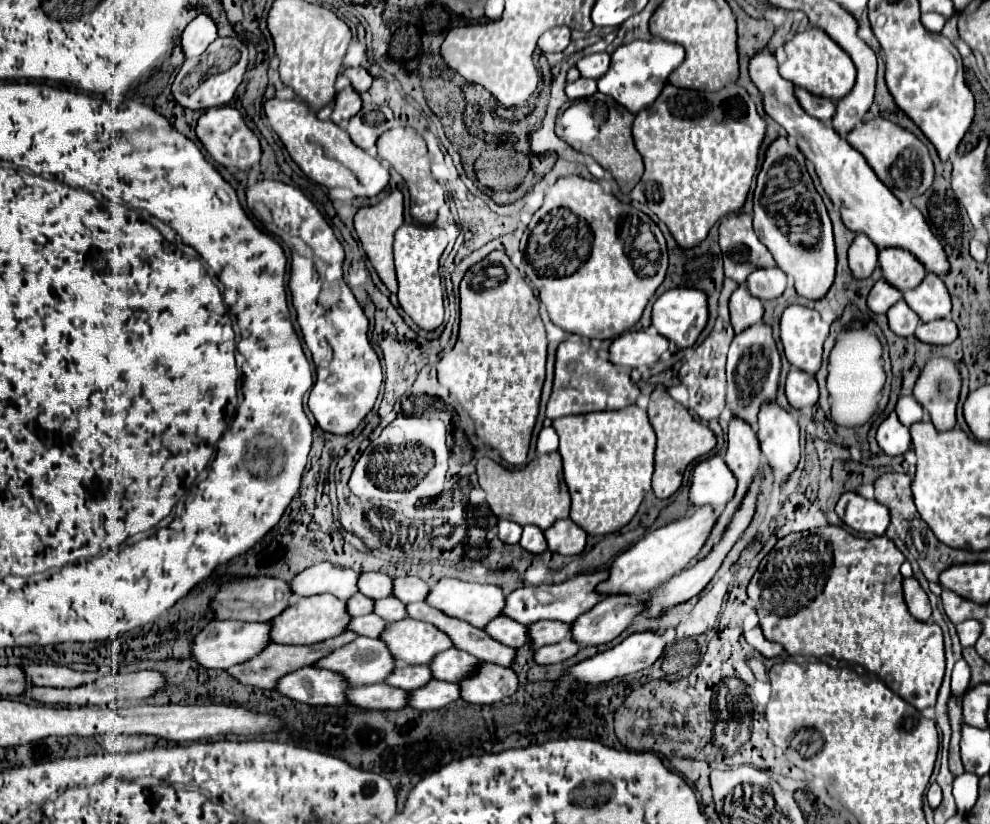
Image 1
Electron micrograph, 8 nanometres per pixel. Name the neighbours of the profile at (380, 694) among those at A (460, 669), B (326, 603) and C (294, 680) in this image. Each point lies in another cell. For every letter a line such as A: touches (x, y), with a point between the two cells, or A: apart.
A: apart
B: apart
C: touches (345, 693)

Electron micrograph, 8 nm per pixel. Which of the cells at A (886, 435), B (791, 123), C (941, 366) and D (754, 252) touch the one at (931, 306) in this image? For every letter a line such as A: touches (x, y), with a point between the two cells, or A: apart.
A: apart
B: touches (935, 273)
C: apart
D: apart

